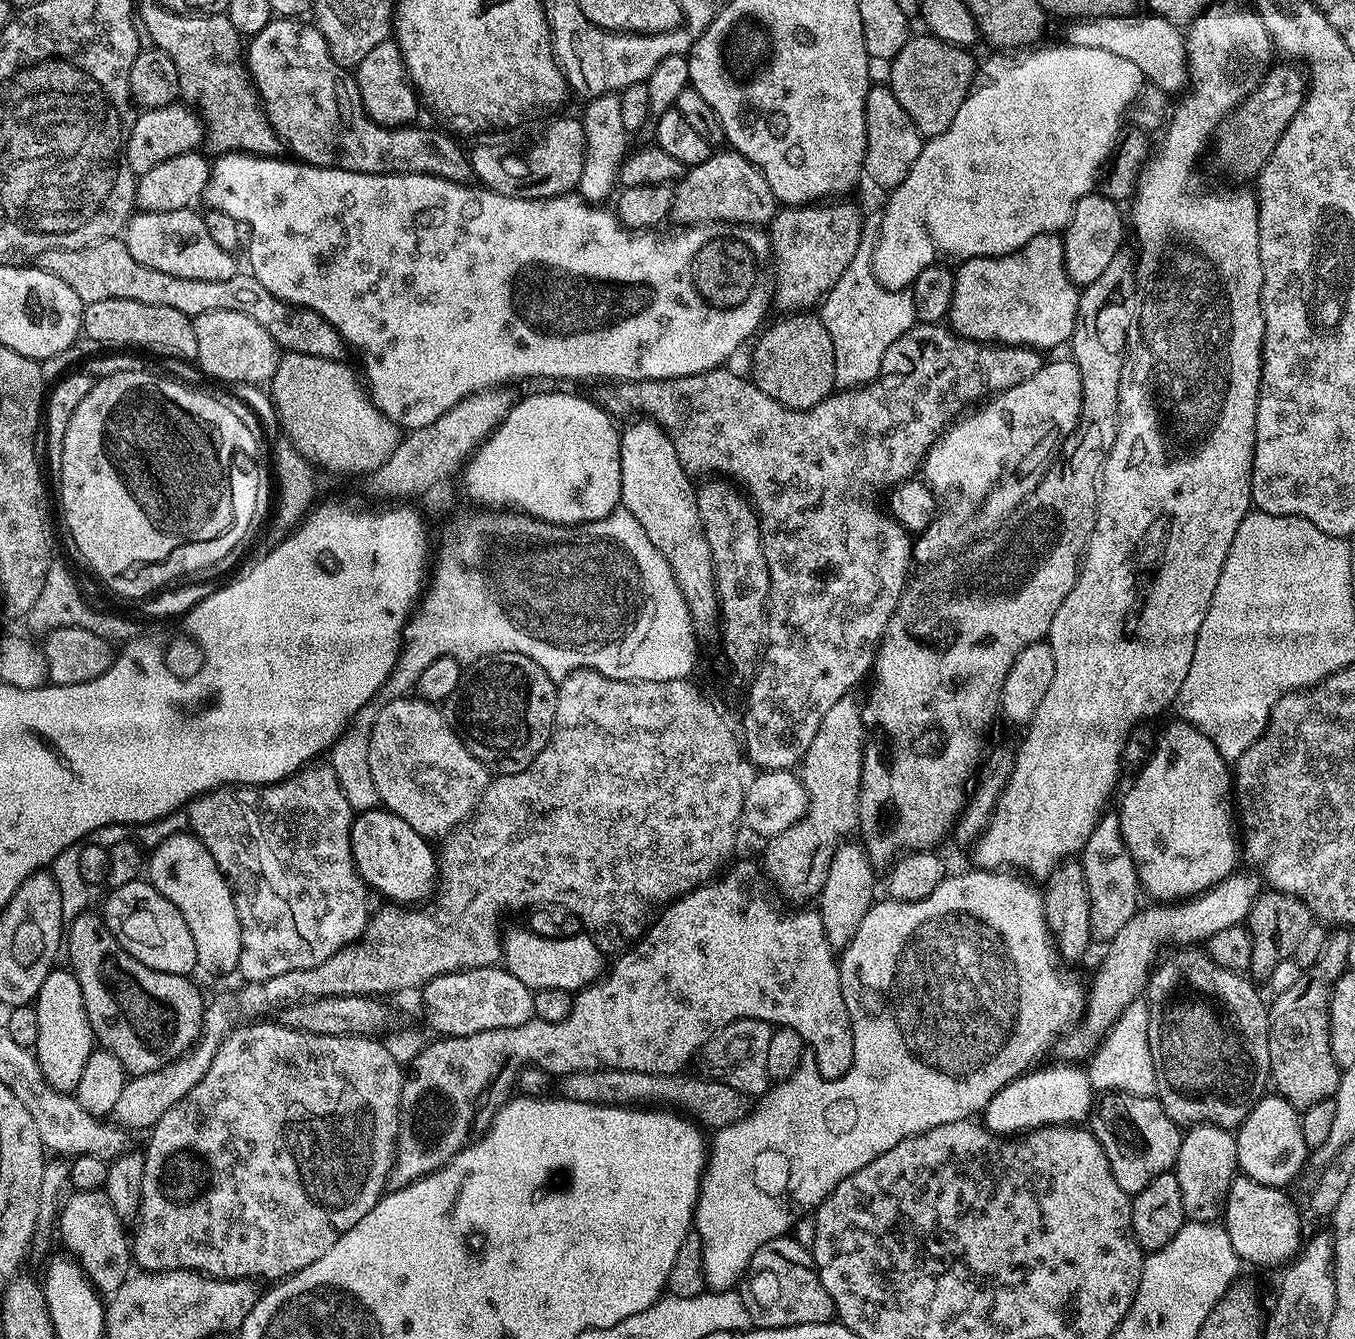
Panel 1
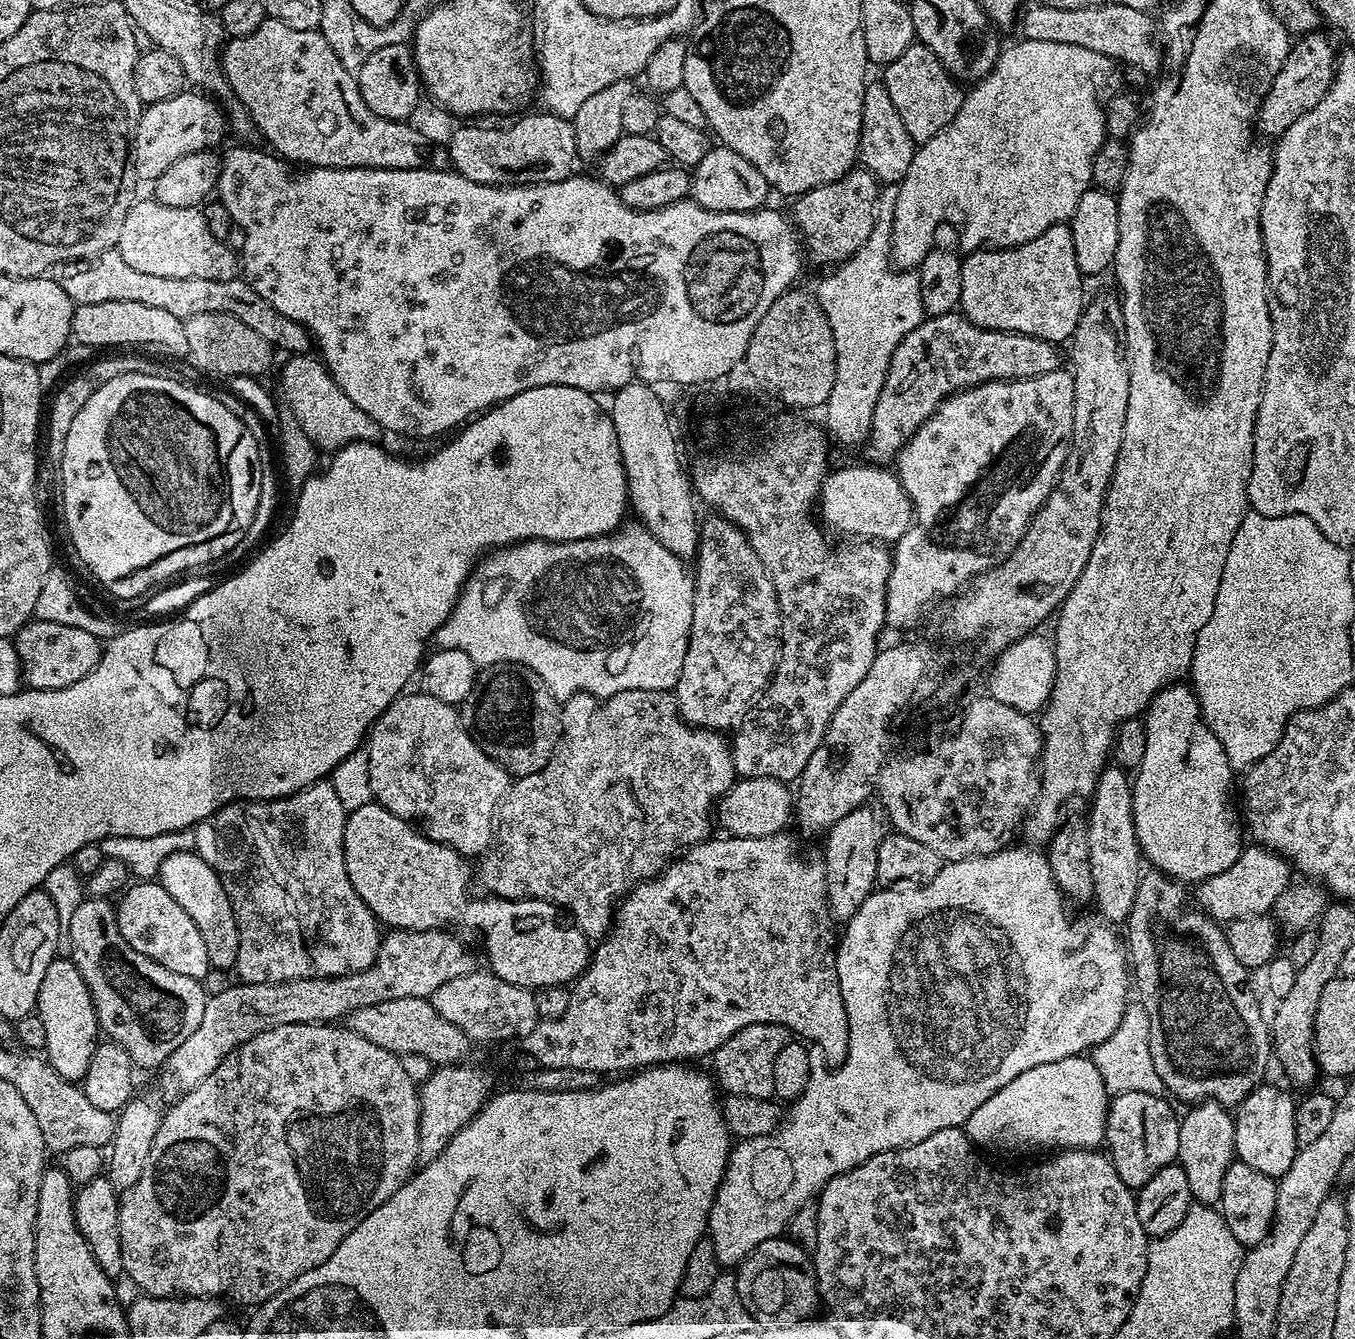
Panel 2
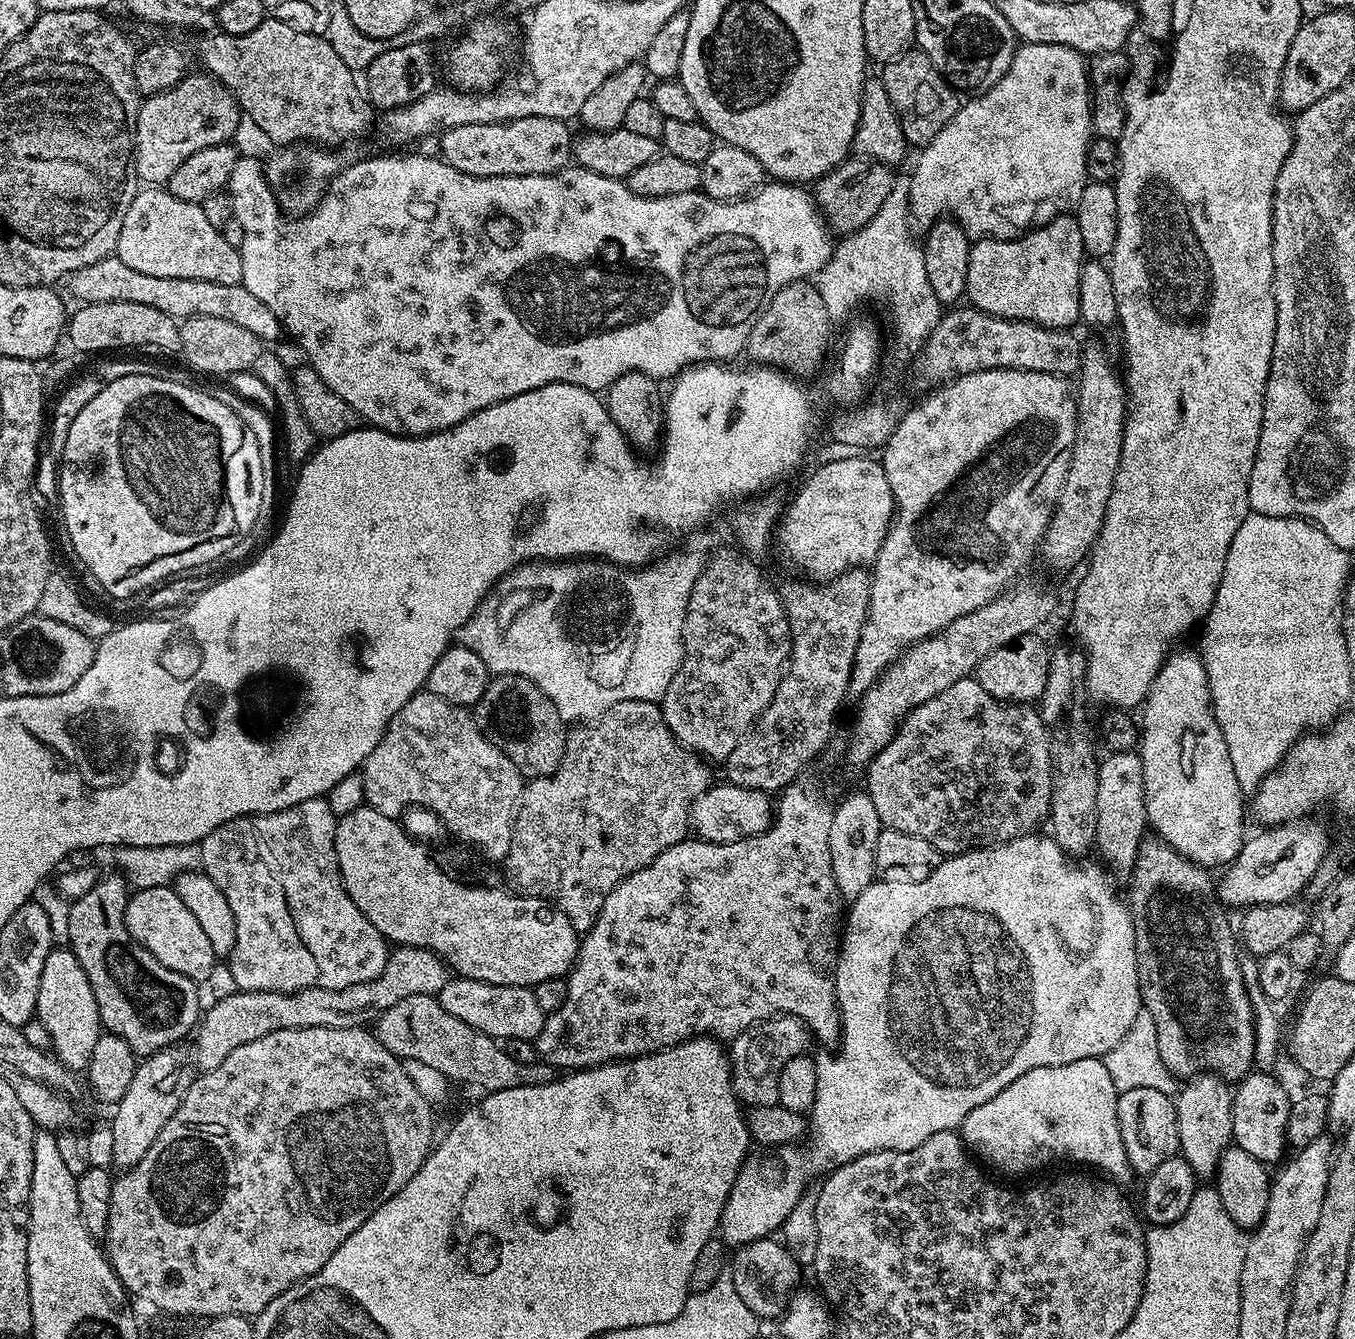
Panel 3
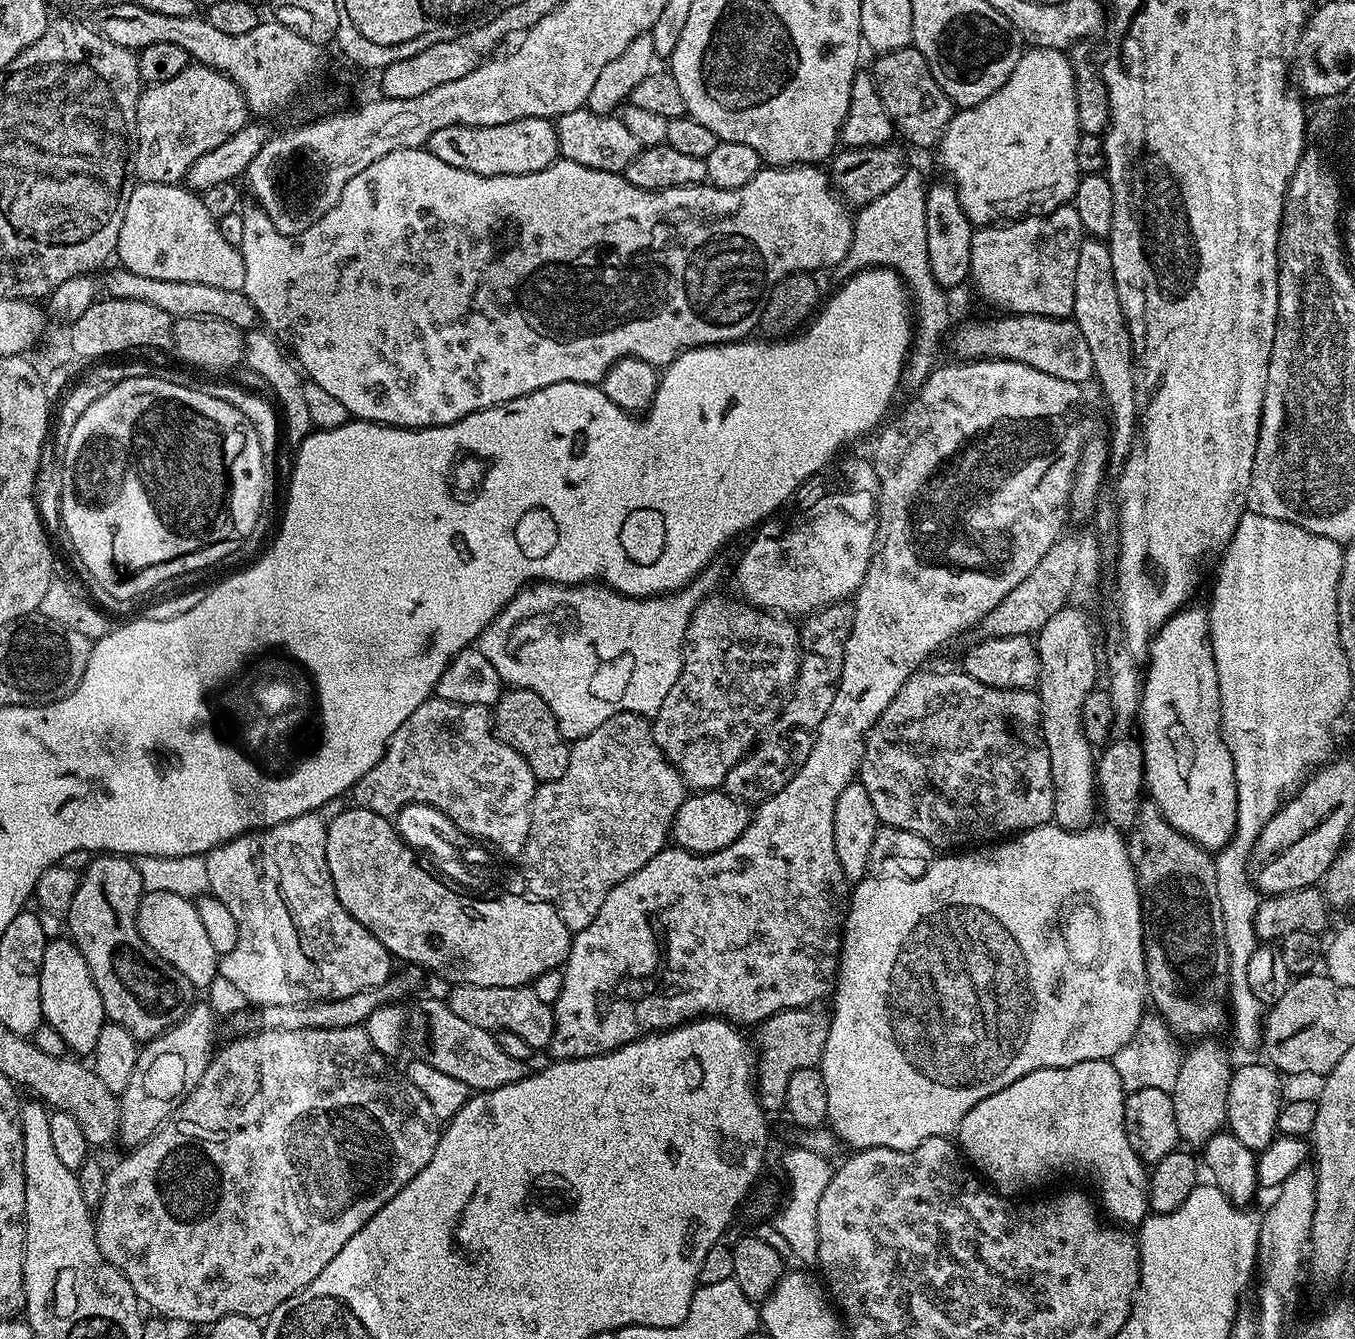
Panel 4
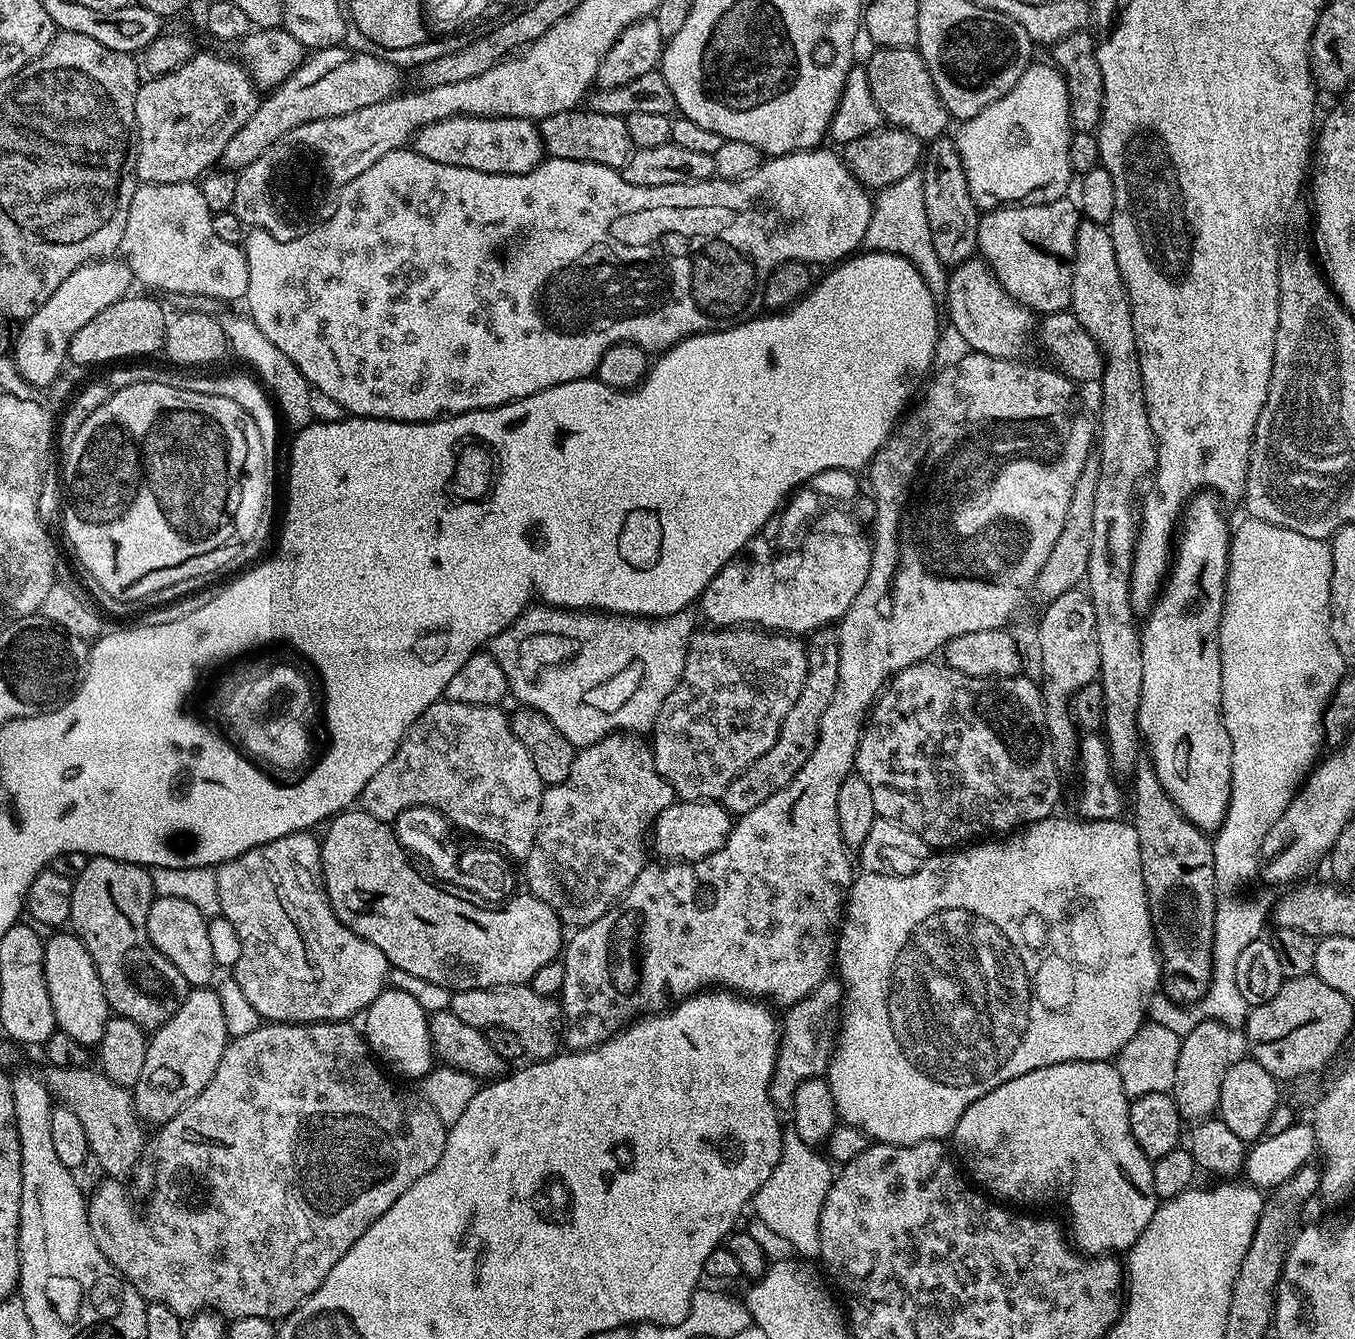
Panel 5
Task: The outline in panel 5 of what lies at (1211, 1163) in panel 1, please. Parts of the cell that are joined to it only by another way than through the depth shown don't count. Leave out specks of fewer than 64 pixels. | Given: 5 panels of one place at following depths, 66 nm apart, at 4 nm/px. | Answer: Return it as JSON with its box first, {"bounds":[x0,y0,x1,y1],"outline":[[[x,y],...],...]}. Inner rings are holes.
{"bounds":[1170,1020,1234,1121],"outline":[[[1203,1020],[1181,1039],[1178,1066],[1174,1070],[1174,1086],[1170,1095],[1185,1121],[1207,1120],[1219,1109],[1222,1078],[1226,1078],[1228,1065],[1234,1060],[1232,1038],[1233,1033],[1226,1025],[1216,1020]]]}

